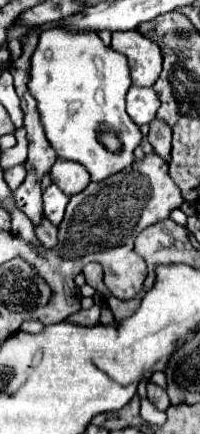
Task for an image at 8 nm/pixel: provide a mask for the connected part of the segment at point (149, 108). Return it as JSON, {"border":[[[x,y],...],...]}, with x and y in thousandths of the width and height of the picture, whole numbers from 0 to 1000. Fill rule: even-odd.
{"border":[[[660,196],[640,205],[630,247],[650,274],[700,293],[750,283],[780,270],[780,256],[800,247],[800,228],[780,224],[780,210],[760,200],[680,200]]]}

